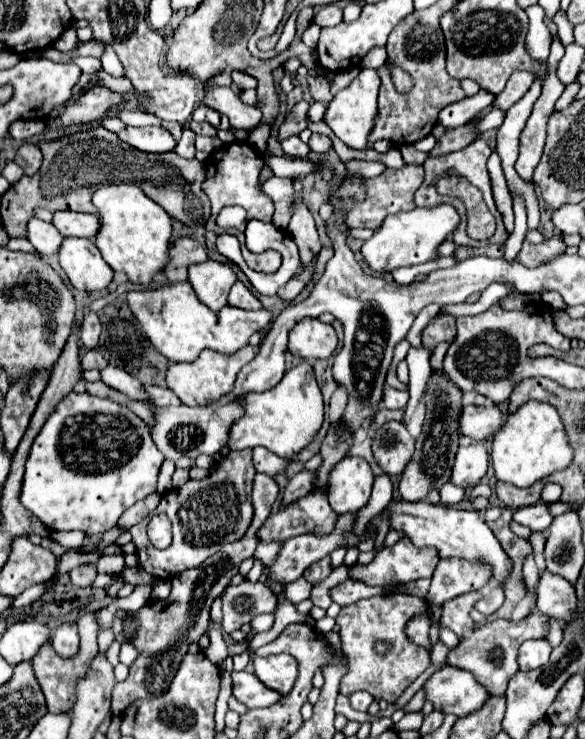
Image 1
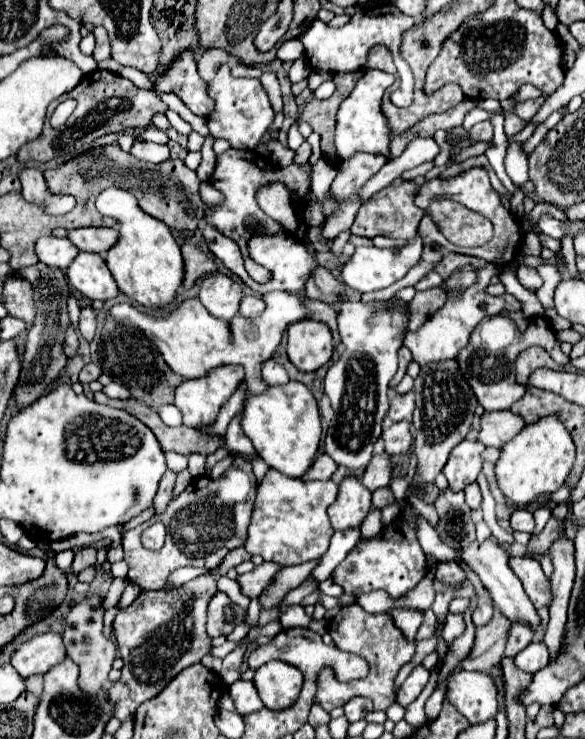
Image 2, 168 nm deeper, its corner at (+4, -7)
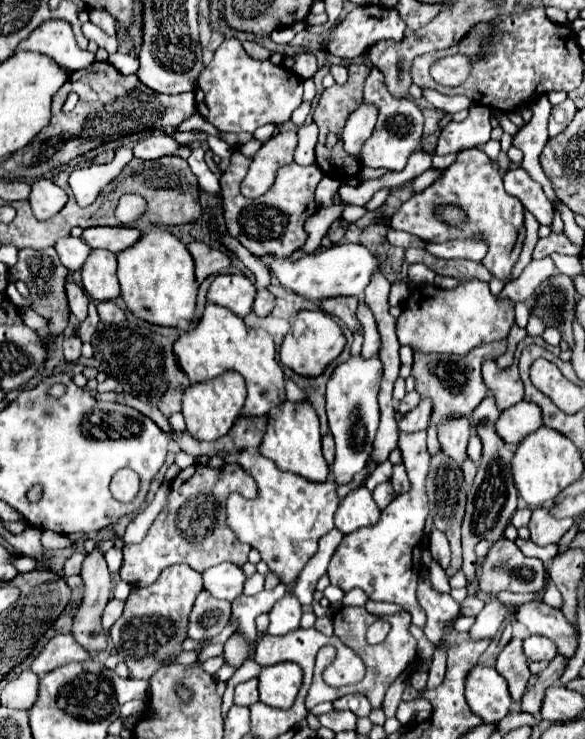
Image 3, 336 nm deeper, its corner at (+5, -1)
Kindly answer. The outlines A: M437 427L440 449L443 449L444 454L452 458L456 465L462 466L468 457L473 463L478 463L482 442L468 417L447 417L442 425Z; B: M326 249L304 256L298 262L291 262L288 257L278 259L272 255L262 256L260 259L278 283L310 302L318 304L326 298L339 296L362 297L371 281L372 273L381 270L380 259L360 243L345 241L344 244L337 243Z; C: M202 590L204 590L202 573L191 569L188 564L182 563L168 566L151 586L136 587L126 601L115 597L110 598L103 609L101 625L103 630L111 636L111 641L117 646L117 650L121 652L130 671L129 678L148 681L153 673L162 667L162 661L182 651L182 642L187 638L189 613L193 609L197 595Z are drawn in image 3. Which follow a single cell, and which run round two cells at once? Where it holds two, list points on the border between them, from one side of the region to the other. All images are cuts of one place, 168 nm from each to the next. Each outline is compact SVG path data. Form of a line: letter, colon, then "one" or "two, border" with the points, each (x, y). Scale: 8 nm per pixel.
A: two, border (471, 426), (466, 444), (468, 456)
B: one
C: two, border (125, 601), (122, 614), (112, 624), (108, 632)

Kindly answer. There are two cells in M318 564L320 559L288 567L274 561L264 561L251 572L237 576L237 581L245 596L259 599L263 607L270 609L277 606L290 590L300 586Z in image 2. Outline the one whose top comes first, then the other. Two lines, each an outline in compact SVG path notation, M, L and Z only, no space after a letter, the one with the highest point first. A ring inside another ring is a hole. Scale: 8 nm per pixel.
M320 559L309 560L308 562L295 566L283 567L282 571L277 574L277 579L269 588L266 588L265 596L259 598L259 603L266 609L277 606L286 594L296 588L309 577L312 570L320 564Z
M264 561L262 564L255 566L251 572L237 576L237 581L242 587L242 593L250 599L264 597L266 588L273 584L282 568L282 564Z

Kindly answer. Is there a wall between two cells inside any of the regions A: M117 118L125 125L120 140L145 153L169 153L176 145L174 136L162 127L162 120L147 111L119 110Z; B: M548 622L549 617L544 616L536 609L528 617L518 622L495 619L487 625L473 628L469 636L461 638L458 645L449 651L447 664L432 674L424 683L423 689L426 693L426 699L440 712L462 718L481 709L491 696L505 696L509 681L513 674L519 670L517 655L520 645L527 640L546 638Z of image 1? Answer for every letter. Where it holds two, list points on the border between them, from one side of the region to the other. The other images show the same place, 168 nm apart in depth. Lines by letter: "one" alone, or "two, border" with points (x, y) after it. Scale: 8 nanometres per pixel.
A: two, border (127, 126), (144, 126), (160, 126)
B: two, border (446, 664), (465, 668), (491, 695)

